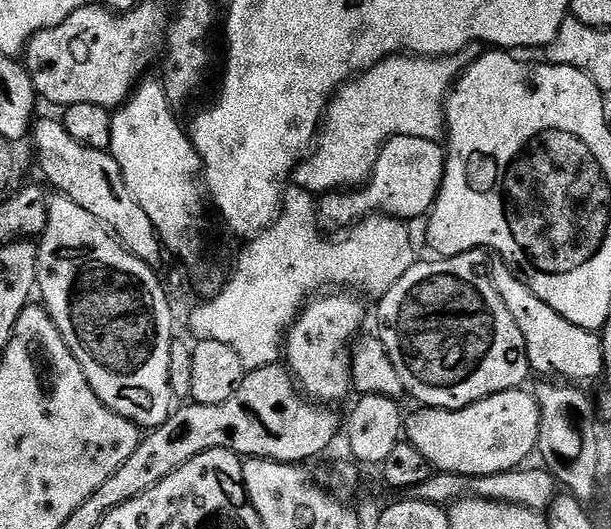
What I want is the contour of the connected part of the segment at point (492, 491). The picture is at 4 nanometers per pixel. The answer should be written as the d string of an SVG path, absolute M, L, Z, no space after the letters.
M519 467L496 475L480 475L479 477L435 472L434 476L428 479L428 483L420 483L420 487L413 489L412 493L417 500L443 507L449 507L455 501L463 501L465 497L475 497L485 501L499 501L505 505L519 505L535 511L546 511L553 504L556 496L554 476L544 467L530 468Z

